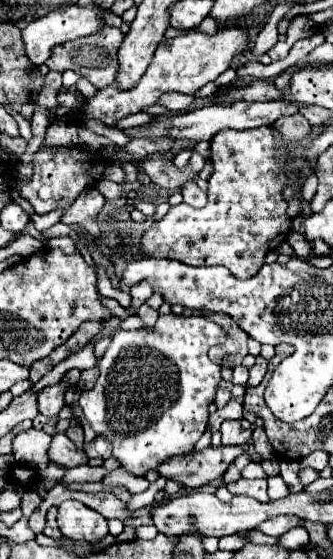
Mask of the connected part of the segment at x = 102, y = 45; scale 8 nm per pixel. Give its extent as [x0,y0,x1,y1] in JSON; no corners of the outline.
[46,26,124,88]

